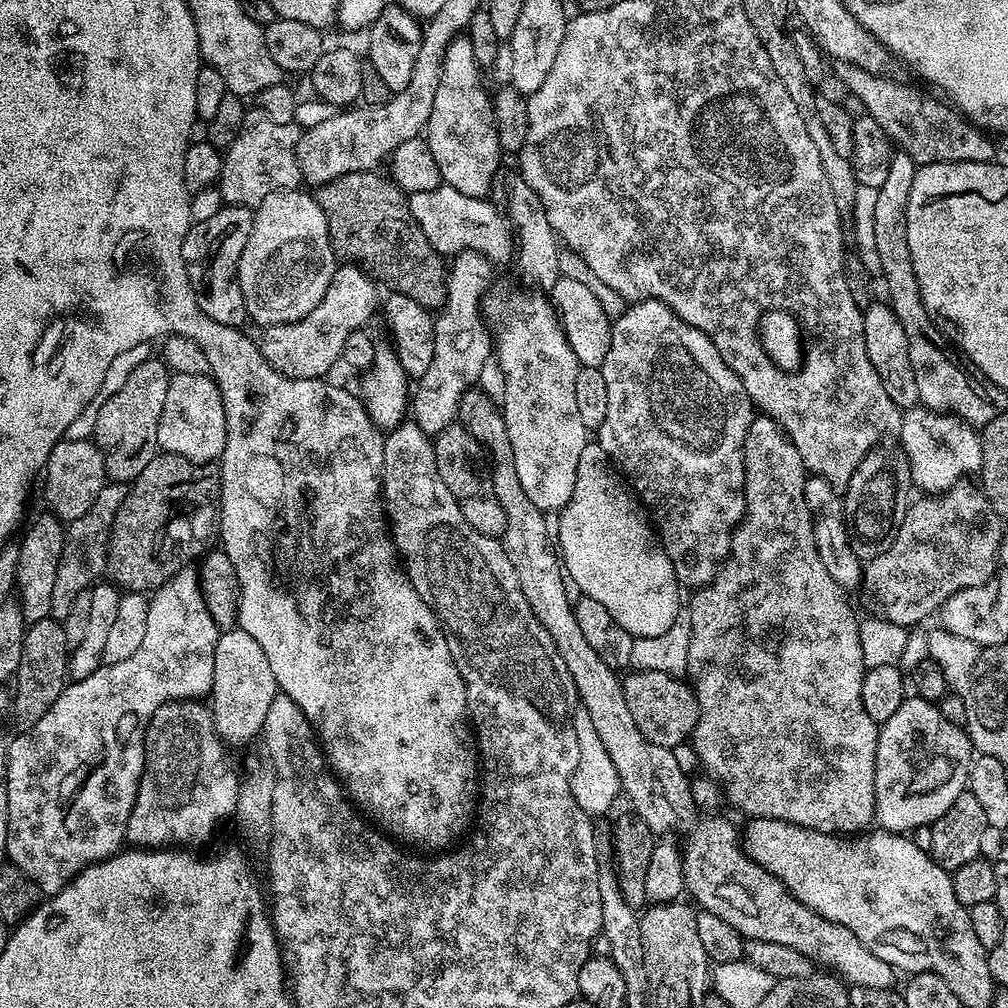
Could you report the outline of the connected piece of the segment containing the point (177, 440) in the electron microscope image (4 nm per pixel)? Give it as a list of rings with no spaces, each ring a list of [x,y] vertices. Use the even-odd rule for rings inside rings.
[[[177,372],[168,381],[166,406],[158,422],[159,451],[197,462],[216,462],[224,452],[226,414],[220,391],[211,375]]]

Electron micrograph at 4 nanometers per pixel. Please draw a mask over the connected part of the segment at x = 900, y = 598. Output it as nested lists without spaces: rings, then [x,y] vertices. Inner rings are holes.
[[[961,482],[954,488],[949,488],[946,492],[939,494],[932,494],[929,496],[921,497],[916,501],[916,499],[909,503],[908,509],[906,510],[906,518],[902,518],[902,522],[898,526],[896,531],[896,537],[892,539],[892,543],[888,545],[887,548],[883,549],[875,557],[876,560],[872,565],[867,565],[866,571],[863,573],[863,587],[866,589],[868,587],[868,592],[870,595],[876,599],[876,604],[880,607],[879,615],[883,619],[894,622],[895,624],[900,624],[903,628],[911,629],[913,626],[923,623],[931,613],[937,613],[941,604],[948,600],[949,597],[957,593],[958,590],[969,589],[970,586],[980,586],[984,585],[990,579],[993,579],[995,575],[995,568],[998,568],[998,555],[1000,549],[1001,538],[1004,535],[1004,521],[1001,519],[1000,515],[993,508],[993,504],[988,500],[988,497],[984,495],[983,491],[980,491],[977,487],[976,489],[971,488],[968,482]]]

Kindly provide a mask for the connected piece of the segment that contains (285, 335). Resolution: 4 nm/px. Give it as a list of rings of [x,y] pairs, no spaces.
[[[348,262],[343,266],[337,267],[334,278],[324,295],[323,304],[314,306],[311,316],[304,316],[296,321],[295,324],[274,324],[267,329],[268,348],[263,349],[264,357],[267,358],[282,375],[289,378],[298,378],[299,380],[319,380],[327,377],[328,371],[331,370],[332,364],[328,360],[339,361],[343,354],[343,343],[346,342],[347,336],[353,329],[363,329],[366,322],[372,316],[372,311],[377,311],[378,300],[376,304],[376,287],[377,281],[369,276],[366,280],[364,277],[369,273],[366,271],[363,276],[352,276],[352,270],[356,265]]]

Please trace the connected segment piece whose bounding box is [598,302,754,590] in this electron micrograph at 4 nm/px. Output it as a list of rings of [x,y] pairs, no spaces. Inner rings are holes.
[[[634,302],[629,303],[626,308],[620,317],[616,316],[611,321],[612,333],[610,334],[609,353],[606,354],[604,364],[599,367],[602,378],[605,379],[607,407],[606,418],[603,419],[598,429],[598,435],[600,435],[598,442],[602,446],[602,450],[606,450],[613,465],[630,481],[633,493],[651,509],[650,516],[654,521],[655,531],[674,566],[676,579],[685,589],[693,590],[711,575],[712,565],[717,562],[716,558],[721,561],[719,557],[722,554],[722,546],[710,546],[710,530],[716,530],[716,528],[710,528],[712,522],[716,522],[716,520],[710,520],[712,492],[714,494],[716,492],[740,492],[740,487],[744,484],[744,443],[746,442],[746,430],[750,430],[750,422],[754,415],[754,405],[748,397],[748,391],[744,388],[743,382],[738,378],[738,374],[734,374],[732,367],[720,356],[720,351],[716,349],[714,342],[710,342],[710,338],[706,334],[702,334],[702,330],[698,330],[686,322],[680,324],[682,318],[678,318],[678,314],[674,314],[674,310],[640,312],[640,308]],[[660,320],[676,320],[676,324],[660,324]],[[688,428],[696,428],[696,432],[700,432],[700,428],[708,428],[708,432],[712,432],[712,436],[716,436],[716,440],[712,440],[712,448],[708,448],[708,452],[692,452],[692,448],[684,448],[684,444],[680,444],[680,440],[676,440],[676,436],[688,436]],[[676,460],[688,460],[688,472],[684,472],[684,468],[680,468],[680,464],[676,464]]]

